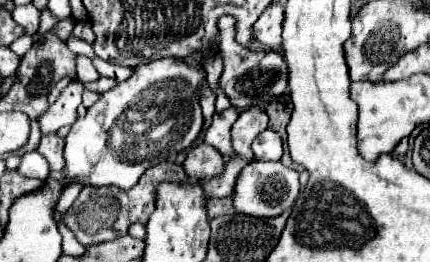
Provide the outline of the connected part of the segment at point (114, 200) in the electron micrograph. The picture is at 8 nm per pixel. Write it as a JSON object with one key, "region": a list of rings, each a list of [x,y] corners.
{"region":[[[163,161],[143,173],[143,177],[137,181],[135,187],[123,191],[119,187],[83,187],[73,207],[63,215],[65,225],[75,233],[81,245],[89,243],[103,243],[109,239],[117,239],[121,233],[115,229],[115,223],[147,223],[149,215],[155,207],[155,189],[159,183],[185,183],[189,177],[185,175],[183,167],[171,161]]]}

